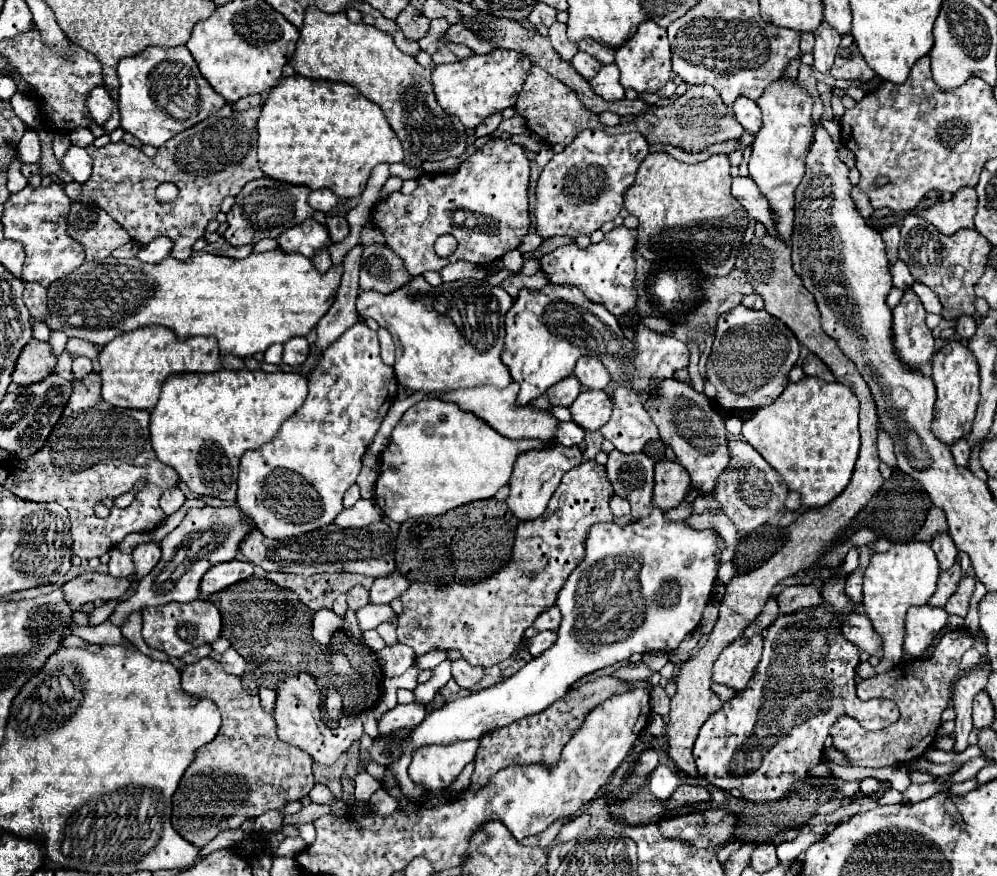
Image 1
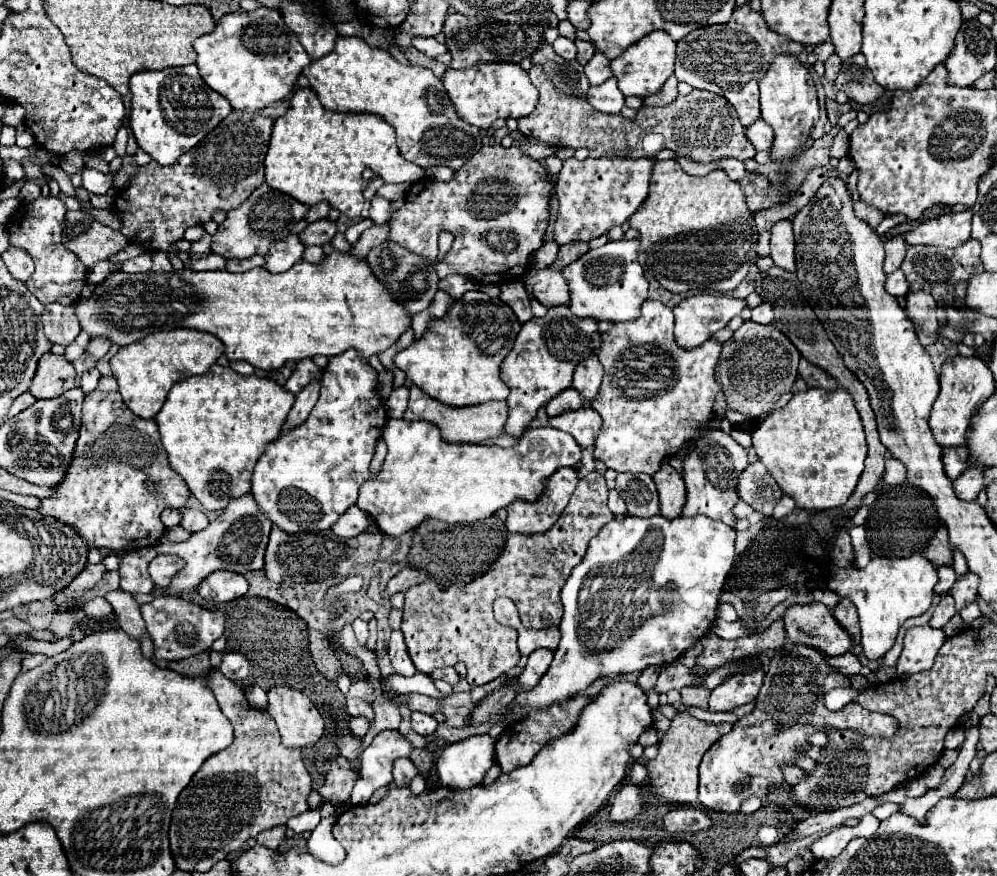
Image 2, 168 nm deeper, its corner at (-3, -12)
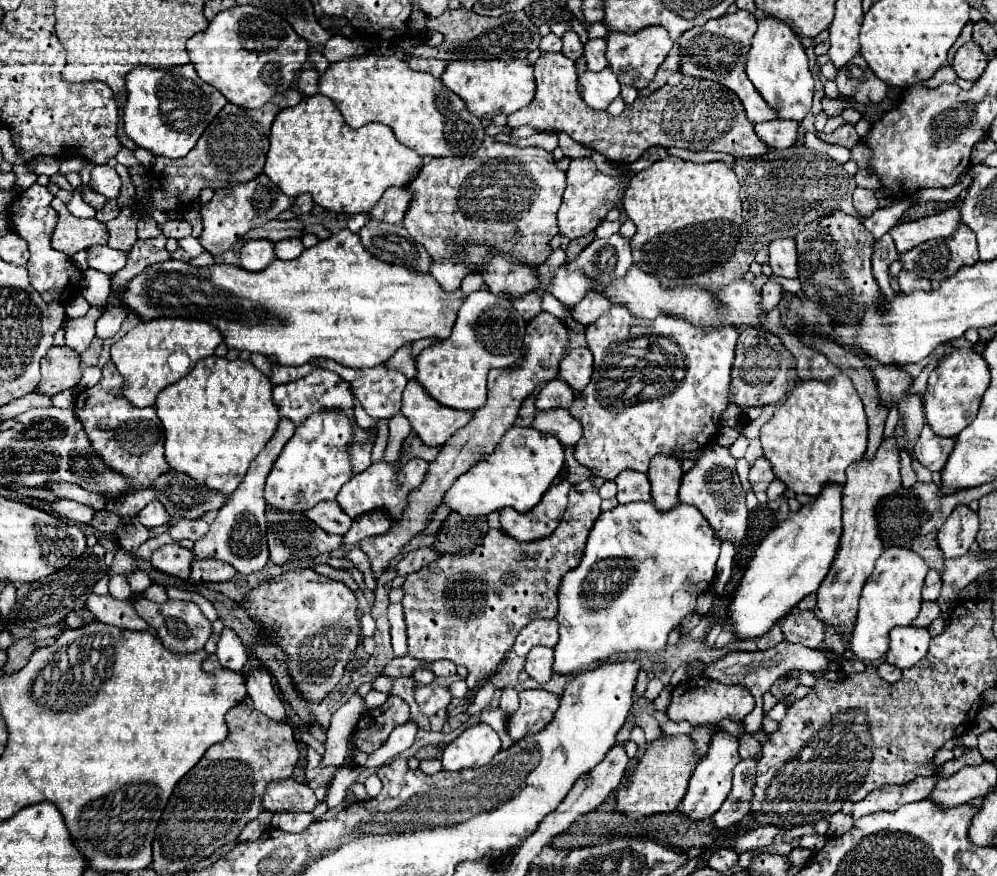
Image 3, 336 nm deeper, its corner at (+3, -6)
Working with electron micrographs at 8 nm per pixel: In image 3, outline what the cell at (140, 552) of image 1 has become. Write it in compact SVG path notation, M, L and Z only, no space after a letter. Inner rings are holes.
M168 544L158 548L152 558L152 566L164 574L188 580L190 578L190 564L192 564L192 552L178 546L178 544Z

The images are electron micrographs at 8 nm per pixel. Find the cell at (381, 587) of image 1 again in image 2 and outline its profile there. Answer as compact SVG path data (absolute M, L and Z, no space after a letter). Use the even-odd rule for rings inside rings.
M404 566L390 582L388 582L388 588L386 588L386 594L392 596L396 592L406 592L412 584L420 584L424 580L428 580L428 572L426 570L416 570L412 566Z

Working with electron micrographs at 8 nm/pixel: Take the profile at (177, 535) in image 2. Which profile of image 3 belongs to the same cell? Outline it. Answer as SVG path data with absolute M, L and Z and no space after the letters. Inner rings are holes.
M180 518L176 524L172 524L172 528L168 530L168 534L178 542L178 540L184 540L184 538L190 538L190 540L196 540L196 538L202 538L202 534L208 532L208 524L202 520L202 518L196 518L196 520L190 520L190 518Z

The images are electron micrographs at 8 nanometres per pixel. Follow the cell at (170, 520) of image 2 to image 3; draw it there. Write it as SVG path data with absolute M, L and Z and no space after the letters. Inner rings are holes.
M150 502L146 508L140 510L138 520L140 520L146 528L162 526L162 524L168 522L168 512L166 512L164 506L160 506L160 502Z

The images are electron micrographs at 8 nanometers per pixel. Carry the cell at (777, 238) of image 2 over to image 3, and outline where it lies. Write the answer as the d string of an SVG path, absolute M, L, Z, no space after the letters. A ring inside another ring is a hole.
M778 238L770 242L770 266L776 276L796 278L796 244L792 238Z

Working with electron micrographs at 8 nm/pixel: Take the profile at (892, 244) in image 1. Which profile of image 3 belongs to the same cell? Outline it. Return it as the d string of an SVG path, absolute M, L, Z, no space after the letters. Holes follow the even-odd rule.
M884 234L880 240L874 242L874 256L872 256L872 270L874 278L878 280L880 288L884 294L892 292L890 288L890 278L888 278L888 266L898 258L894 240L890 234Z

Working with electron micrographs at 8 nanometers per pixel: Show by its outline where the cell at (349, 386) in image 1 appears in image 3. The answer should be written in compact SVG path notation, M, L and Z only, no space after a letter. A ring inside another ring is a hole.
M320 410L310 414L284 444L266 478L264 500L270 510L304 514L324 500L336 500L340 488L352 478L352 442L356 426L340 410Z

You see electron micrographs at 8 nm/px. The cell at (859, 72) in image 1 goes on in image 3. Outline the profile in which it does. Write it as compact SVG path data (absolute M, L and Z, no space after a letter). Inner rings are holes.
M856 54L846 66L838 68L836 86L842 96L854 98L856 102L862 104L882 102L888 90L888 86L872 74L872 70L868 68L860 54Z

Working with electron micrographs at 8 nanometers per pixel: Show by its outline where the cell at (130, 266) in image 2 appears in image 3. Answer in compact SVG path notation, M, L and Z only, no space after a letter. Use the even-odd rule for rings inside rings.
M92 246L88 252L88 264L100 272L114 274L128 264L128 252L112 250L108 246Z

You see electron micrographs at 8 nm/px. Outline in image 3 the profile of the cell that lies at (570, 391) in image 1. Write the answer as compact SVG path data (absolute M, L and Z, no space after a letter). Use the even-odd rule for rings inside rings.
M552 380L548 382L536 400L538 410L552 410L552 408L570 408L574 402L572 388L566 386L562 380Z

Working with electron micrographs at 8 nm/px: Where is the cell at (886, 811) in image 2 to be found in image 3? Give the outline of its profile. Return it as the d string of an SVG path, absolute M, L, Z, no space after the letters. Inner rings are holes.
M841 811L836 812L830 817L829 829L826 836L829 838L840 836L850 830L853 824L853 817L851 815L845 815Z

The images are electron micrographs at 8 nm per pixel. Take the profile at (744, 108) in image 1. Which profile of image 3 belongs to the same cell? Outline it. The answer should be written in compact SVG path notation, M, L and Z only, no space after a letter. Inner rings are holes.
M788 120L758 122L758 124L754 124L754 132L766 146L790 148L796 142L798 122L788 122Z

